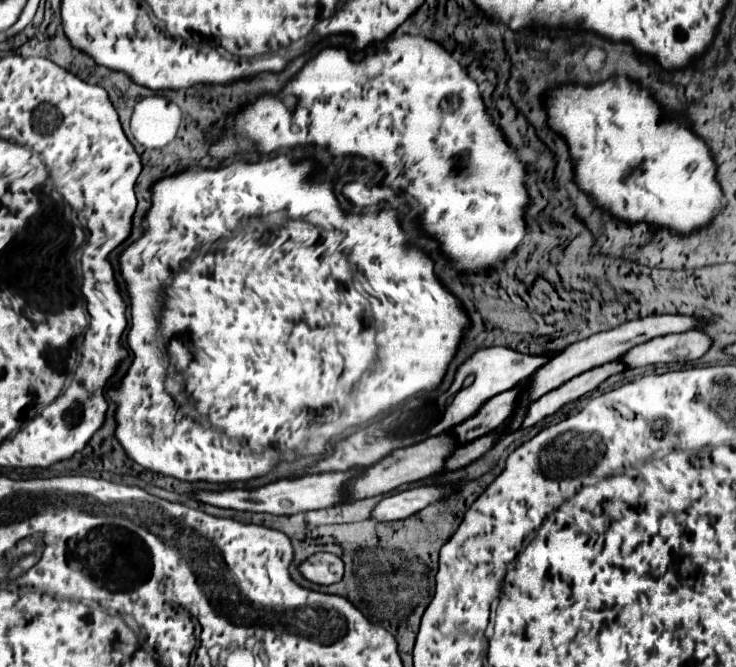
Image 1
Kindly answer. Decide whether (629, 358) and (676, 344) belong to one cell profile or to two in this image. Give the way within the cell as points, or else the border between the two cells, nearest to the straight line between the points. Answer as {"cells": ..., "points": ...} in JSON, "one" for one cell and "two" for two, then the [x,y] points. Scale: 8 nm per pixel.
{"cells":"one","points":[[653,352]]}

